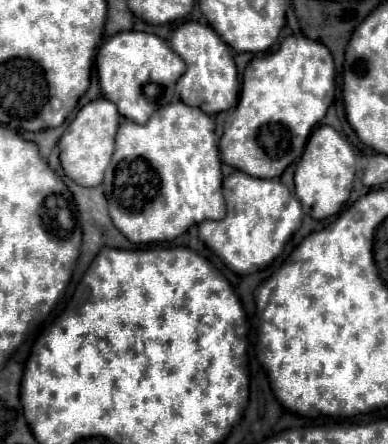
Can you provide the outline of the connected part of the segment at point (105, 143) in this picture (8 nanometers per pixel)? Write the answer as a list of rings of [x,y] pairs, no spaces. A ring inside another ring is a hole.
[[[97,98],[87,102],[77,112],[77,116],[73,118],[73,122],[69,124],[69,128],[59,140],[59,148],[61,148],[59,160],[65,174],[71,176],[81,186],[99,186],[103,182],[105,168],[109,166],[115,150],[117,128],[119,128],[119,112],[111,100]]]

